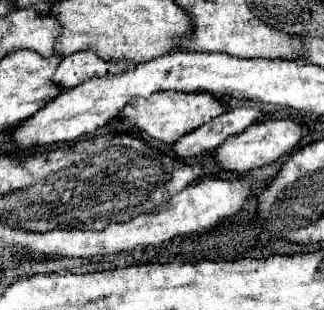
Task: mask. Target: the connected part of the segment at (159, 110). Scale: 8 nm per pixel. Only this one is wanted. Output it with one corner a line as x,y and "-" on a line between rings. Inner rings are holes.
155,92
151,98
137,98
131,100
129,110
123,110
123,120
129,124
139,126
151,138
159,142
173,144
181,136
193,132
195,128
211,122
213,118
225,114
229,108
223,100
215,98
207,92

